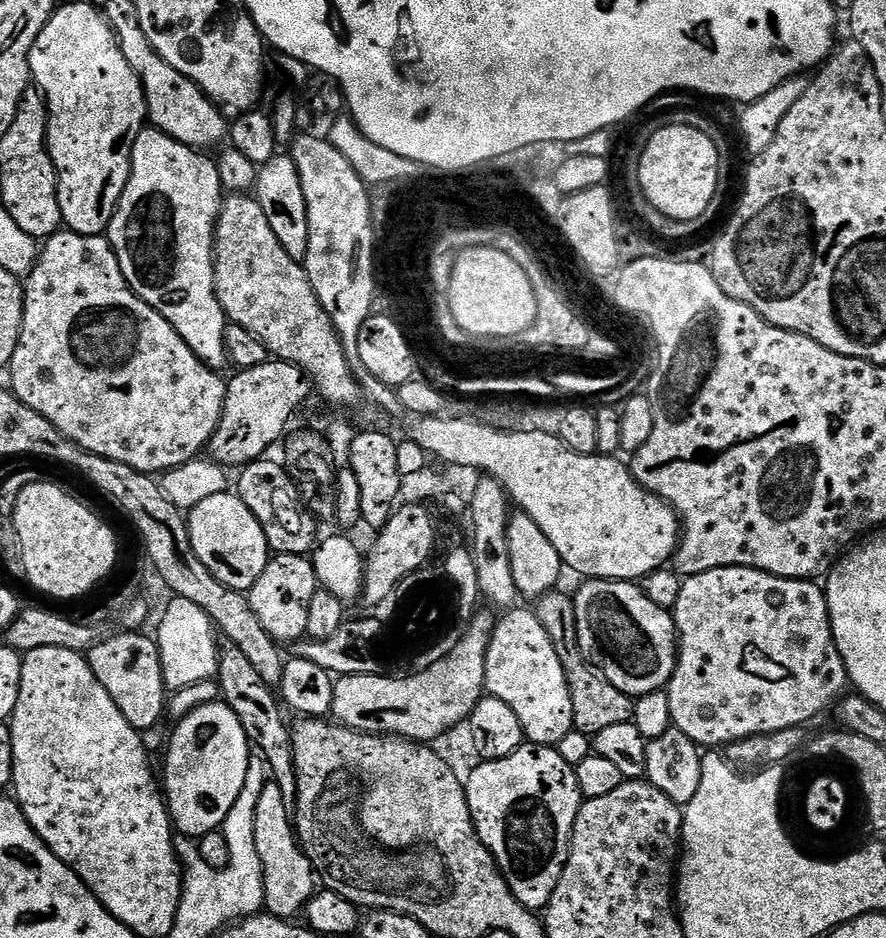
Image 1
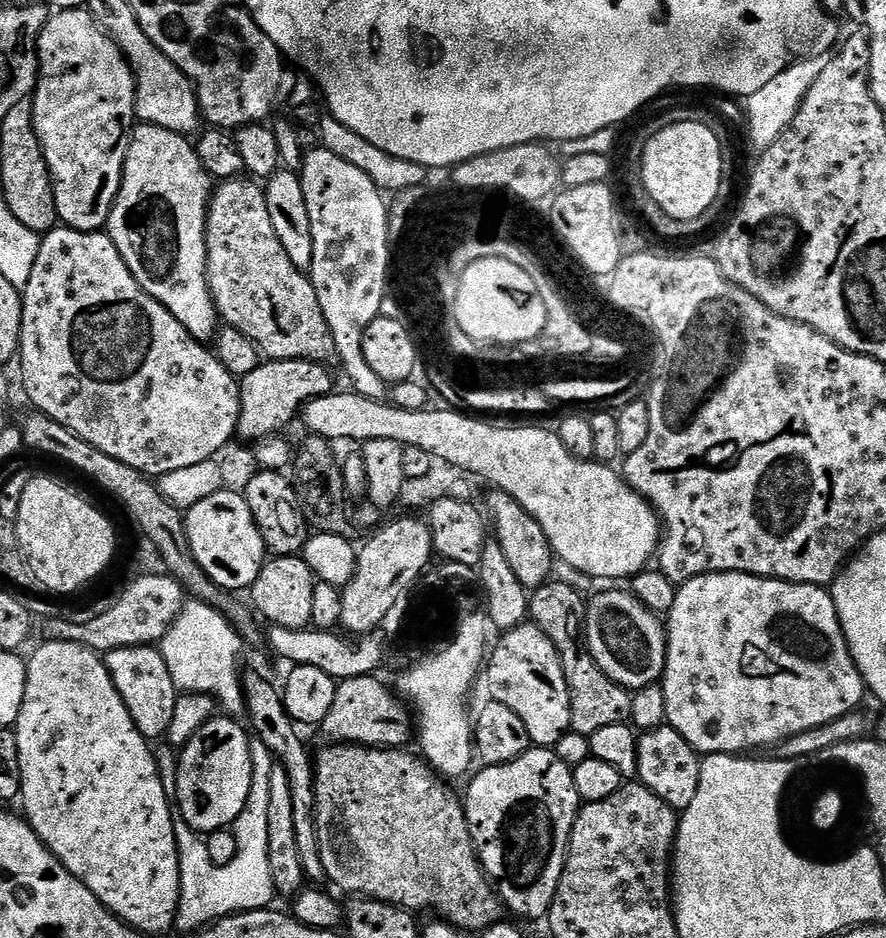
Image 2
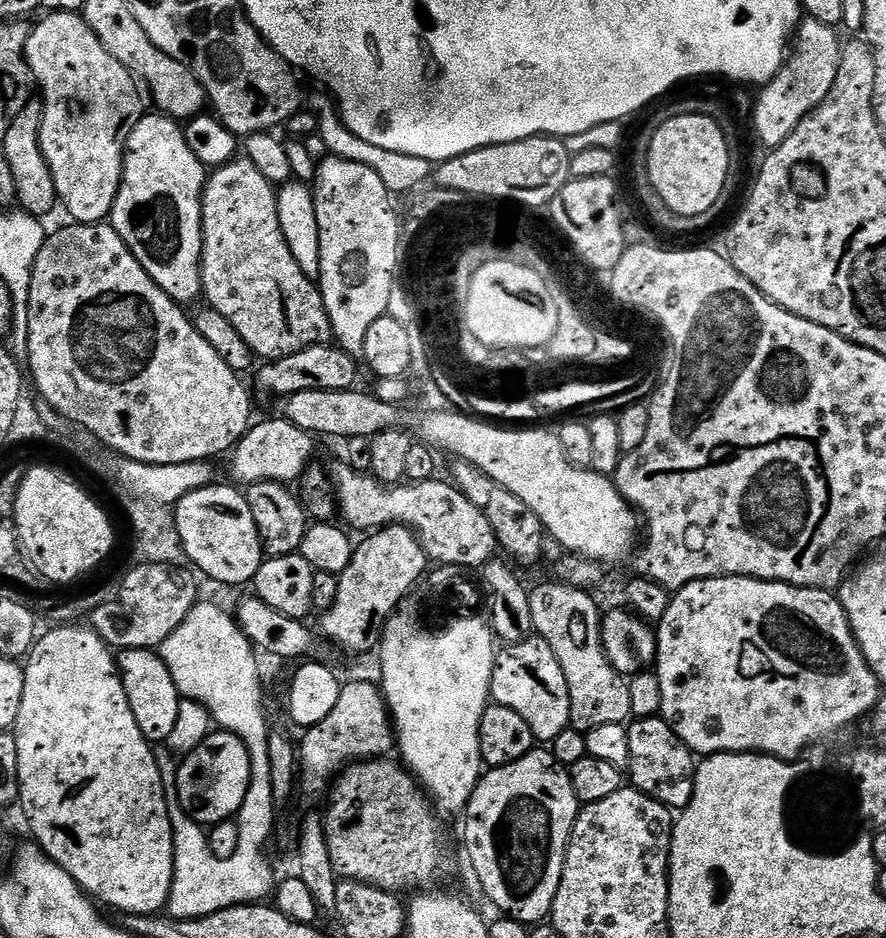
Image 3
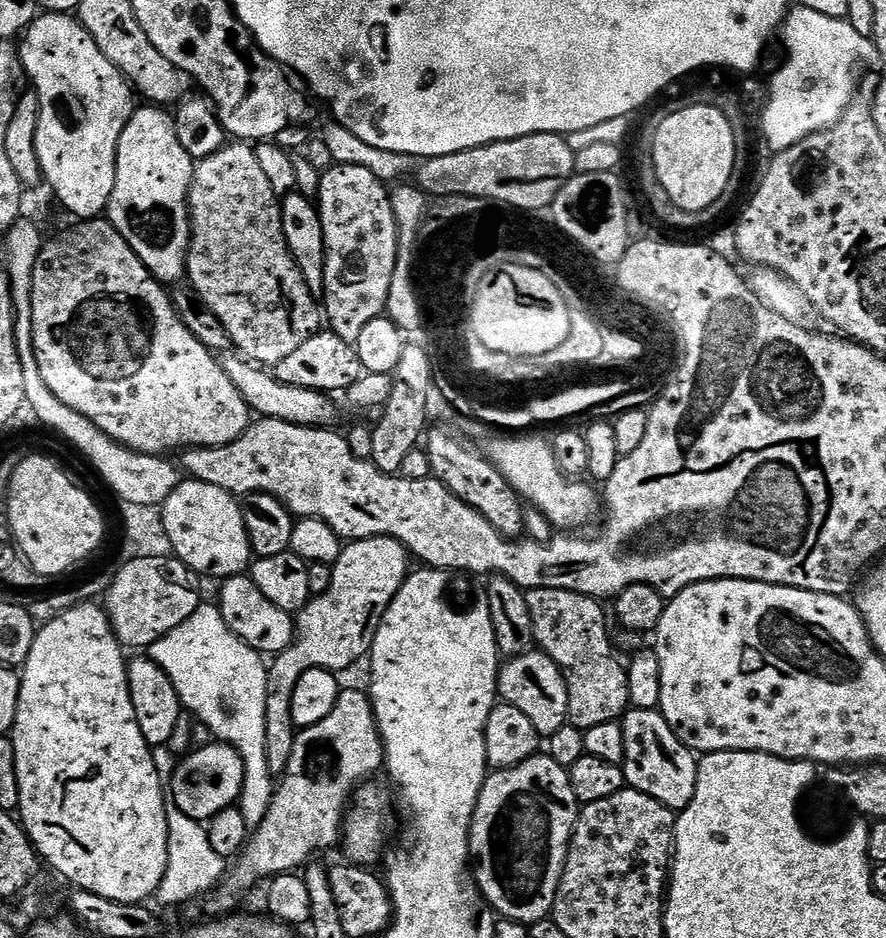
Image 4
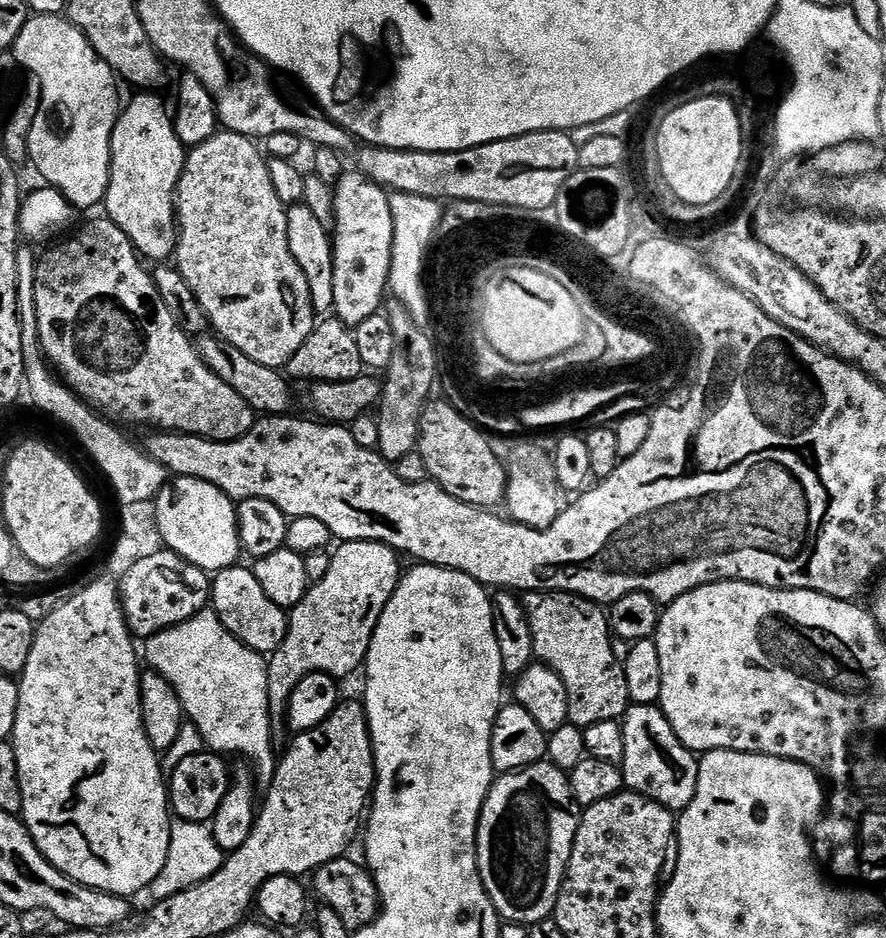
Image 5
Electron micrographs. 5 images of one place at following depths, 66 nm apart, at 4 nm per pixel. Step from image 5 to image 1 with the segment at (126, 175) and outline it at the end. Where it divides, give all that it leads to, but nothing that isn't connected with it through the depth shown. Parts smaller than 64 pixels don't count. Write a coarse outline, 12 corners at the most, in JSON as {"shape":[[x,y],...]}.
{"shape":[[144,127],[106,235],[126,282],[207,368],[215,159]]}

